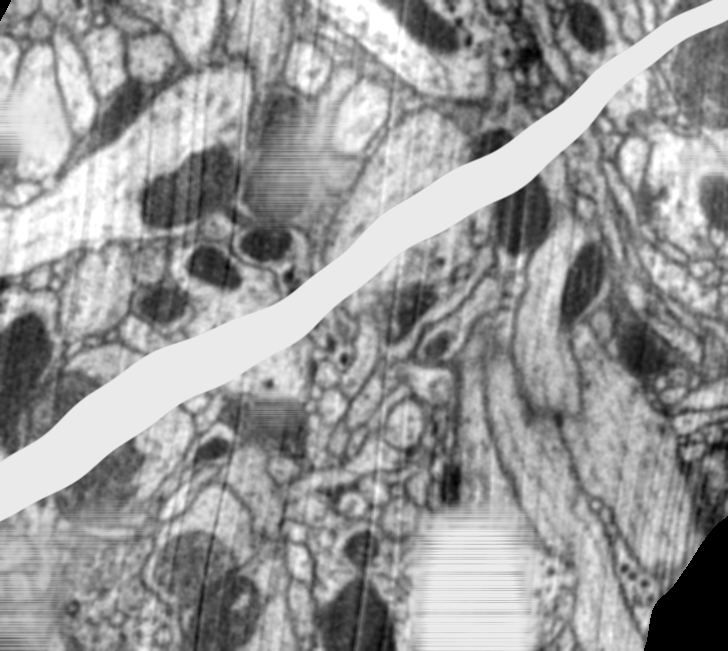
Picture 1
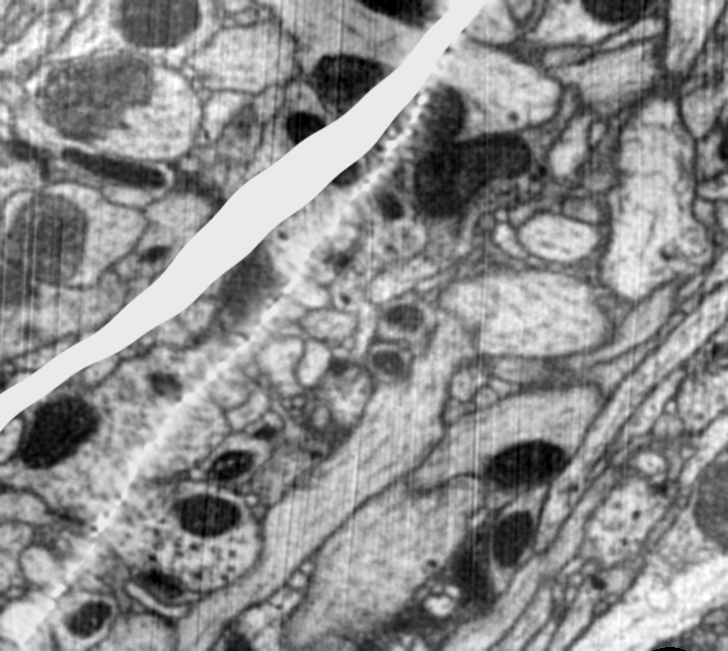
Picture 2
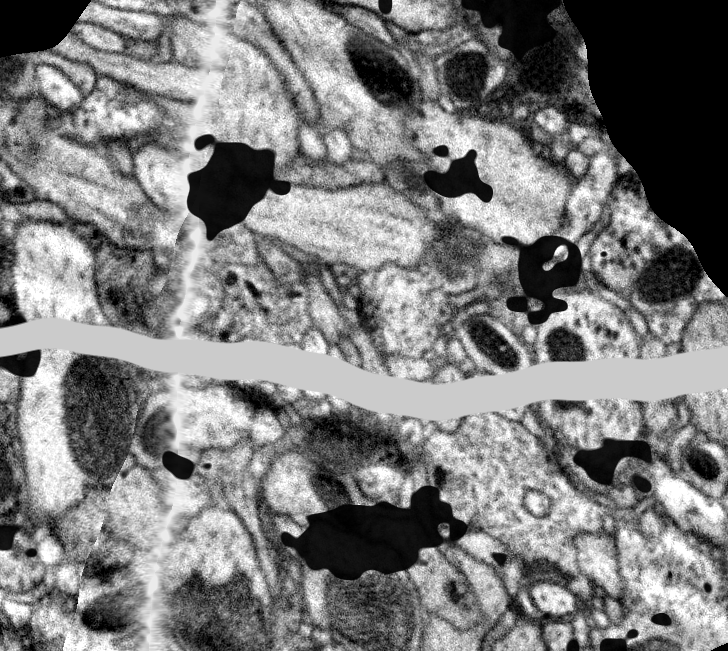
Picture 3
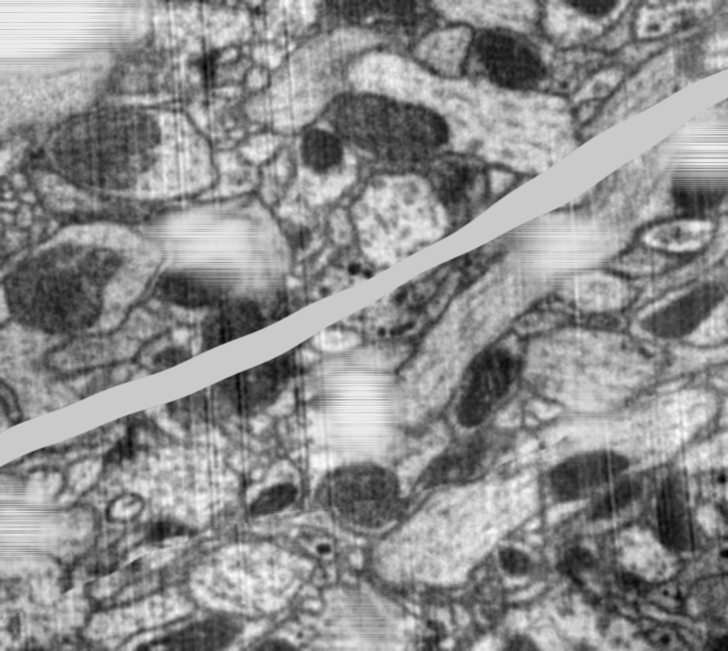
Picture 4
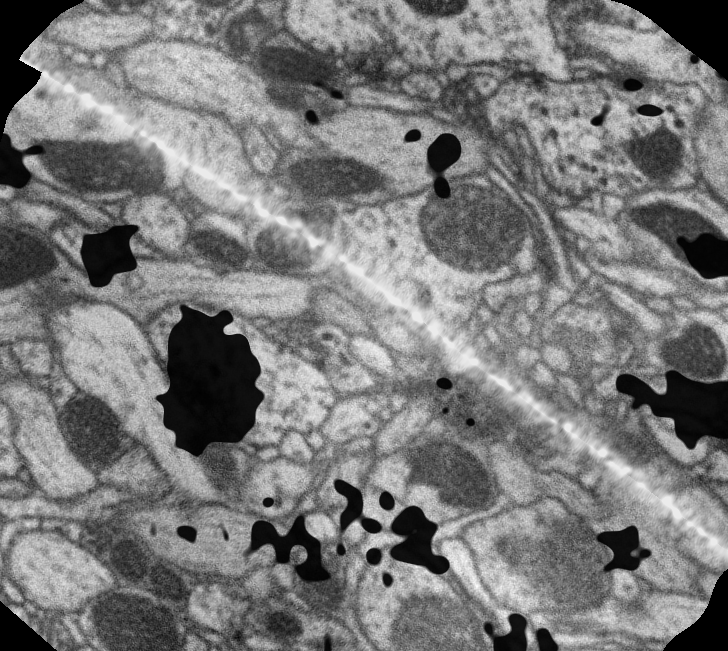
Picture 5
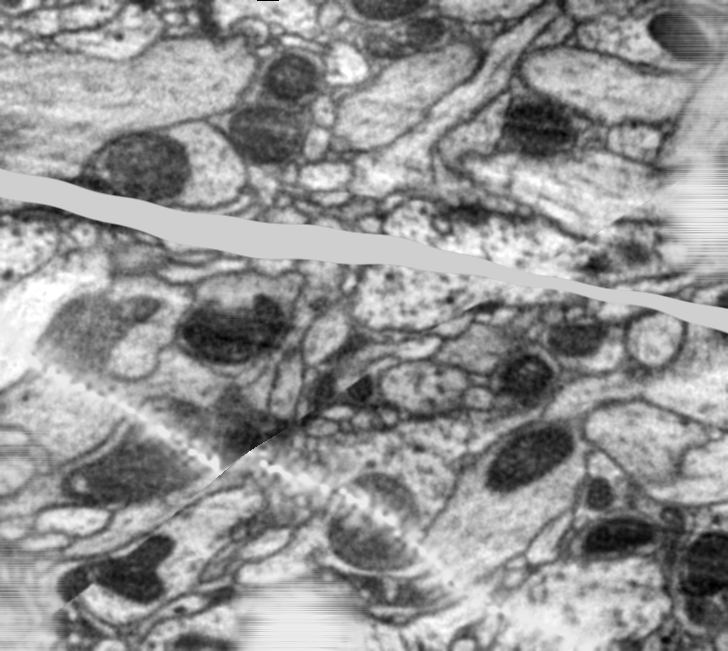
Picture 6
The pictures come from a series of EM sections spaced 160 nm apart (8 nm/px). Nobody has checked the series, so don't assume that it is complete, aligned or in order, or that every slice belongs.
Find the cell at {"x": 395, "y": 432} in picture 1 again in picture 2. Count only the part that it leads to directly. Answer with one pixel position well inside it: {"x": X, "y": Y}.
{"x": 319, "y": 360}

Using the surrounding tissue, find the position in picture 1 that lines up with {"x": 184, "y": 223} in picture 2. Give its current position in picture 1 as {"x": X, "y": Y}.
{"x": 258, "y": 443}

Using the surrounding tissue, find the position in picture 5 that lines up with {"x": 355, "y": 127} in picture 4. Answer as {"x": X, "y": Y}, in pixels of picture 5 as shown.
{"x": 245, "y": 489}

